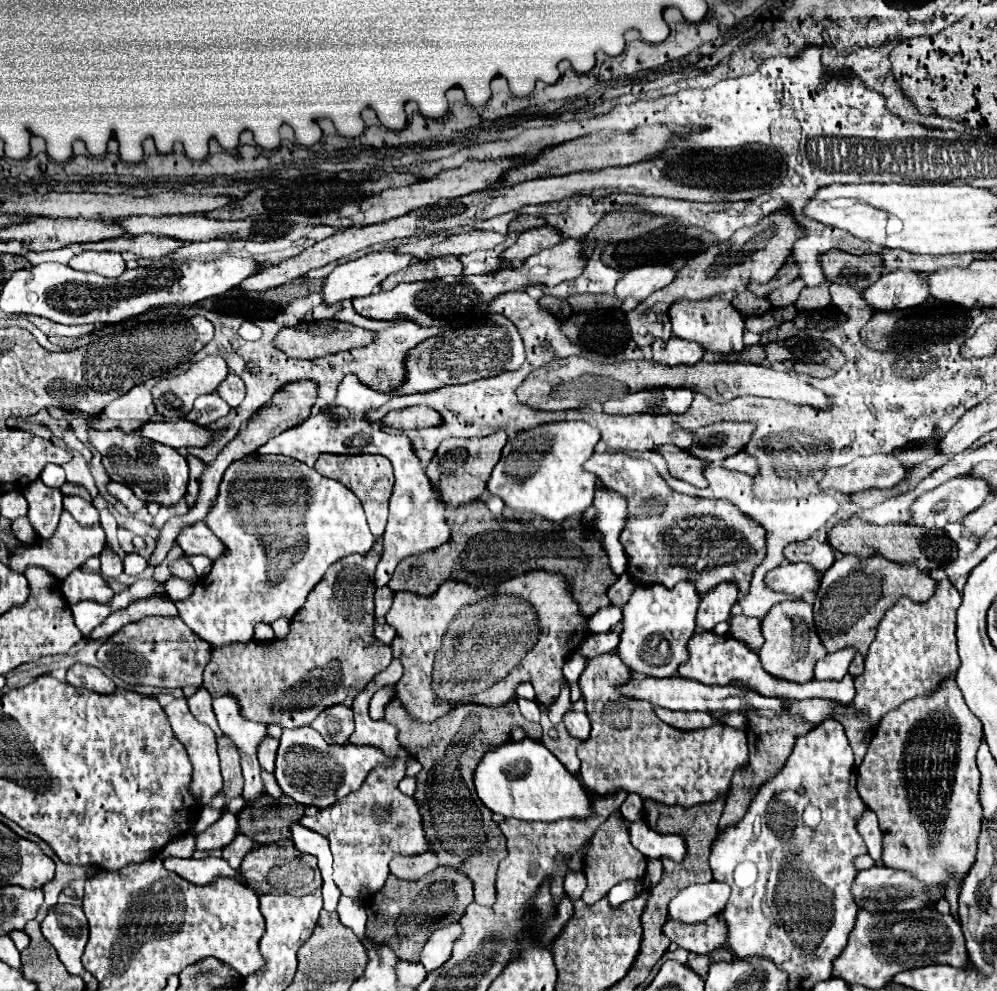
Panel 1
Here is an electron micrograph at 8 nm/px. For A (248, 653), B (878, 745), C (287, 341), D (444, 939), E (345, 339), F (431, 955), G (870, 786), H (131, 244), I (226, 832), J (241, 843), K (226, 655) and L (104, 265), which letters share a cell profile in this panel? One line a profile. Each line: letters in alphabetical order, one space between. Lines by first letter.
A K
B G
C E
D F
H
I
J
L

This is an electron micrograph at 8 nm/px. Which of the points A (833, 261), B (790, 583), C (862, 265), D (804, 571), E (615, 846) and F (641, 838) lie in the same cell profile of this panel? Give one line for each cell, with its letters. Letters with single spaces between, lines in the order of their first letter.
A C
B D
E
F

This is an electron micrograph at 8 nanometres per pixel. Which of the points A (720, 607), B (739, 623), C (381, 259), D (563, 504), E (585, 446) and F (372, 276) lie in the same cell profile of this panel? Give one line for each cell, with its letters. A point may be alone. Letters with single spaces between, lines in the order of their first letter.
A
B
C F
D E

